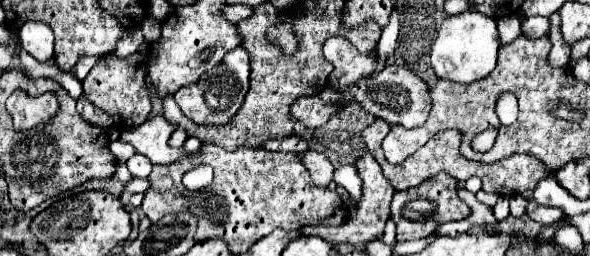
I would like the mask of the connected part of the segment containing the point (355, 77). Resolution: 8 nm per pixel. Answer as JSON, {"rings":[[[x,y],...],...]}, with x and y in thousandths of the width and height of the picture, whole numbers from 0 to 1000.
{"rings":[[[559,141],[549,164],[549,227],[566,250],[566,273],[556,305],[563,344],[593,344],[637,273],[637,203],[610,211],[580,141]]]}

